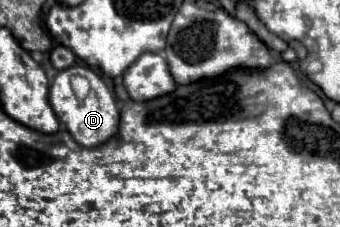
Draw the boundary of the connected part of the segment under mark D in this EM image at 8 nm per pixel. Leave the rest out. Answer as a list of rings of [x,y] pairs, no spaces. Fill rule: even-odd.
[[[74,64],[66,70],[60,70],[54,78],[54,82],[50,84],[50,104],[58,116],[58,120],[62,120],[66,124],[66,130],[72,134],[72,138],[82,144],[82,146],[98,146],[102,142],[106,142],[106,138],[114,136],[118,132],[118,122],[120,122],[120,112],[116,106],[116,98],[114,94],[108,90],[108,86],[102,82],[102,78],[92,72],[88,66],[82,64]],[[80,74],[84,78],[88,78],[90,82],[90,94],[80,102],[76,100],[72,88],[70,88],[70,76]]]

